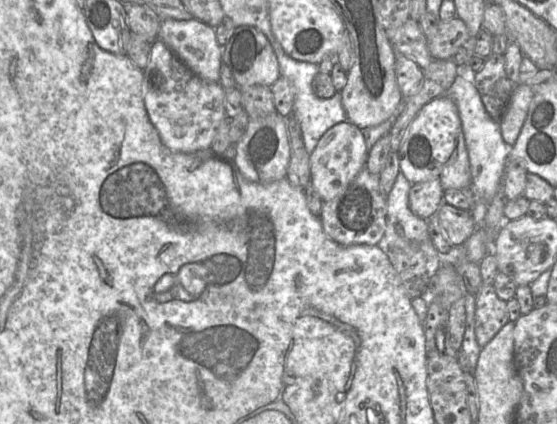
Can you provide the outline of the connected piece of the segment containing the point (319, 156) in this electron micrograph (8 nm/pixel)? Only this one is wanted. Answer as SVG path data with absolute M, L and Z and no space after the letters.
M350 121L329 128L310 154L311 183L323 202L342 193L365 167L368 149L362 130Z

